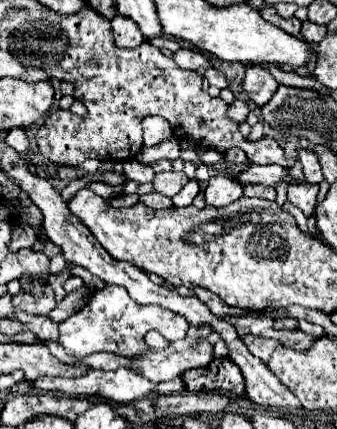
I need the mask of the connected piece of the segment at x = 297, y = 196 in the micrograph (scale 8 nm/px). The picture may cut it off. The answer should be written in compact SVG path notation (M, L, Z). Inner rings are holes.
M298 183L298 185L290 185L290 187L288 187L288 199L290 199L296 207L300 207L306 217L312 217L312 215L314 215L316 195L318 195L318 185Z

